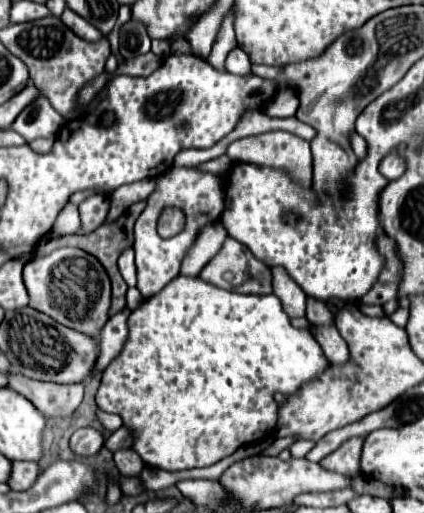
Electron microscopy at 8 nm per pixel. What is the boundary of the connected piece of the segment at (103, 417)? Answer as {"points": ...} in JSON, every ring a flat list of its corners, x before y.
{"points":[[97,410,97,418,101,422,101,426,107,430,107,432,115,432,121,428,121,418,117,414,111,414,103,412,103,410]]}

